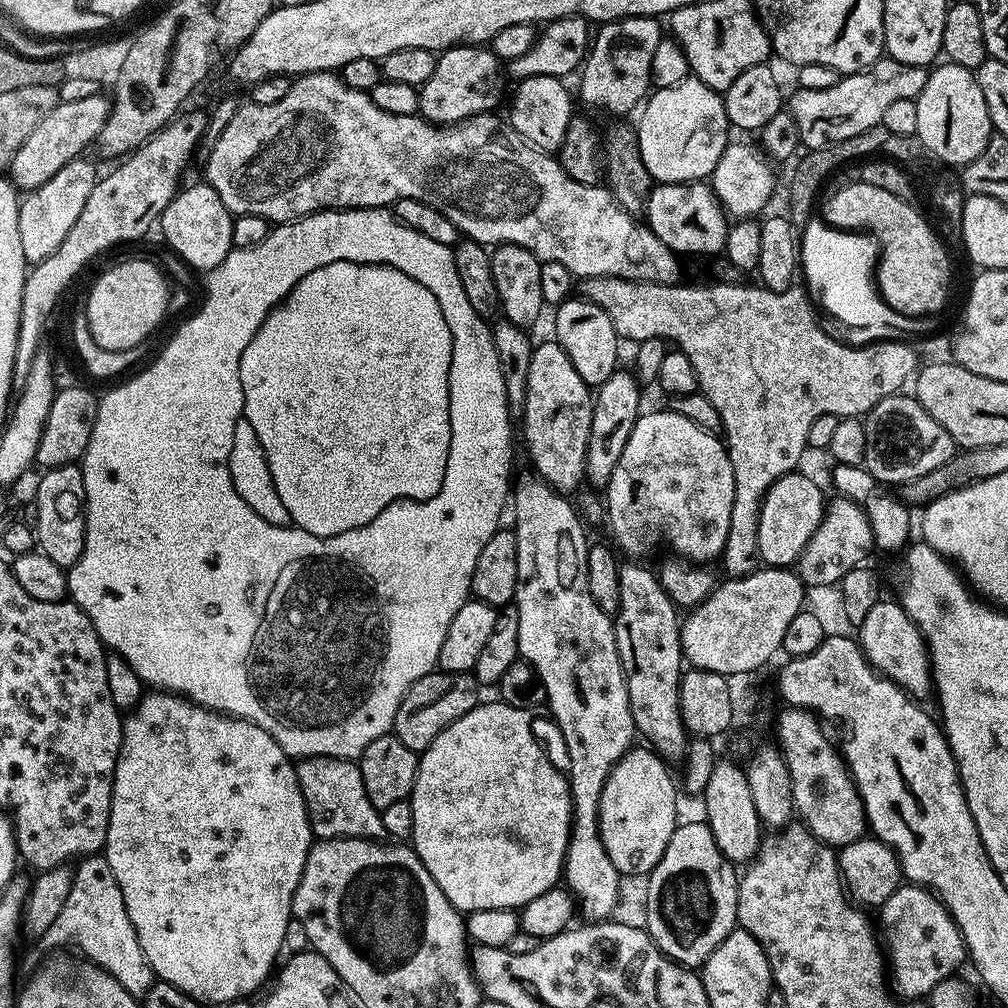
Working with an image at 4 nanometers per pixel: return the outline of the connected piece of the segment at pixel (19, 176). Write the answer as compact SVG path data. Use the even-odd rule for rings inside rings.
M97 94L90 98L81 98L79 102L60 102L34 126L30 138L22 142L22 146L12 156L10 179L21 193L34 191L42 182L50 182L62 166L71 160L79 160L85 155L88 147L95 145L102 134L102 126L106 126L106 118L112 109L109 97Z

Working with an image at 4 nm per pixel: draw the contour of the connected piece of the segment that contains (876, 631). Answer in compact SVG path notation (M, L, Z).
M881 599L879 604L874 606L874 610L870 610L870 614L866 614L866 618L858 625L858 643L863 651L868 663L876 669L882 676L887 676L889 680L893 680L897 686L903 688L909 696L913 698L921 698L933 691L932 673L930 671L930 657L928 654L928 645L923 634L918 630L918 626L906 614L906 610L895 599Z

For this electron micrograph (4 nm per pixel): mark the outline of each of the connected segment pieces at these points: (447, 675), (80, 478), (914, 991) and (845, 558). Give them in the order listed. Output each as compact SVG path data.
M429 670L425 676L418 678L410 686L410 690L402 698L398 706L398 714L394 721L394 734L410 750L417 754L424 752L462 714L470 714L476 705L481 703L481 685L476 683L475 675L472 672L442 672Z
M79 463L47 469L36 484L34 503L38 506L38 522L34 525L39 551L50 562L58 562L65 570L73 568L84 553L84 518L88 507L84 489L84 470Z
M911 882L903 883L879 905L878 912L878 926L888 959L890 988L899 999L920 1000L931 995L938 982L951 979L959 964L965 963L967 948L961 932L931 889Z
M835 499L827 501L822 522L818 530L814 530L810 542L806 542L798 561L800 578L809 589L839 585L840 579L850 574L852 568L859 568L867 561L864 559L868 551L874 548L870 522L863 507L855 500Z

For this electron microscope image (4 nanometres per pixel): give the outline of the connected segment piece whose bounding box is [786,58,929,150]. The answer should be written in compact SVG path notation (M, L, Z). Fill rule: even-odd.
M881 58L864 72L841 75L840 80L834 82L834 86L826 86L826 90L797 87L786 108L794 122L798 122L800 142L805 149L828 148L880 123L882 114L886 114L893 102L899 102L901 98L915 100L926 86L928 73L929 69L923 64L903 64L891 58Z

